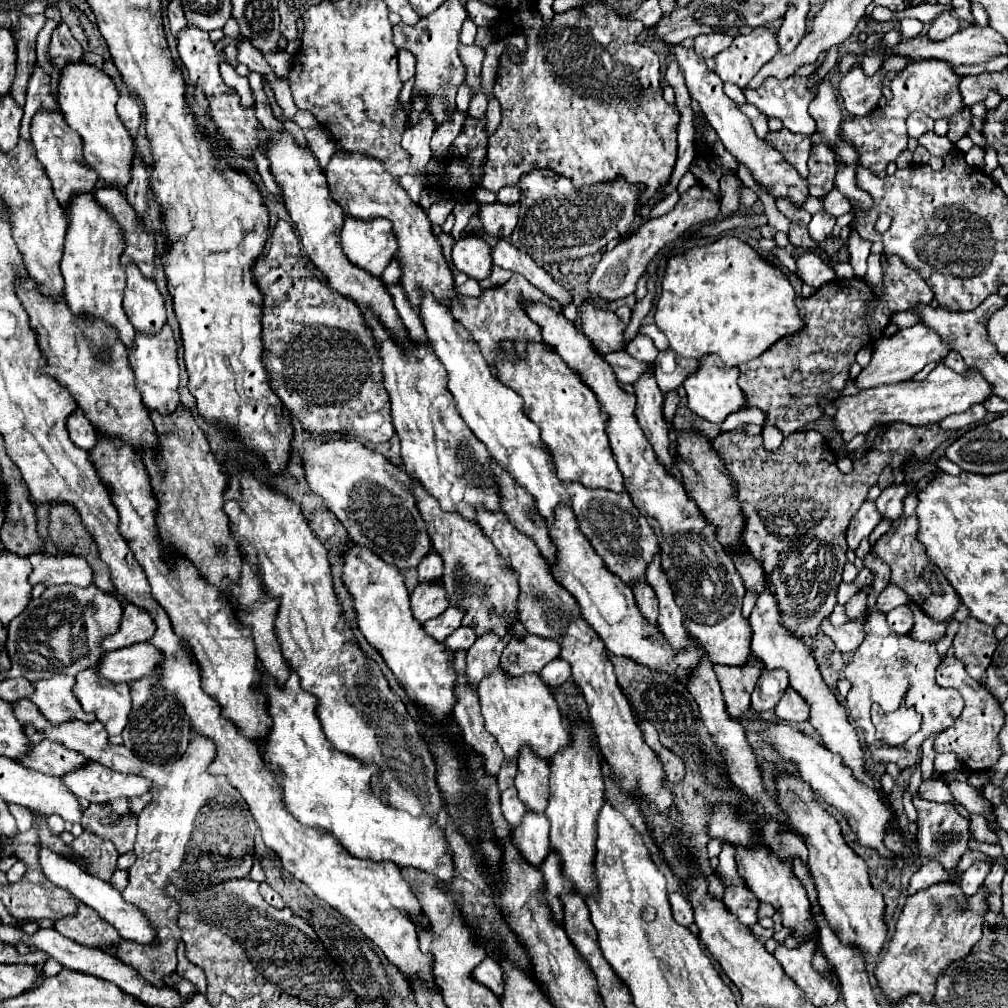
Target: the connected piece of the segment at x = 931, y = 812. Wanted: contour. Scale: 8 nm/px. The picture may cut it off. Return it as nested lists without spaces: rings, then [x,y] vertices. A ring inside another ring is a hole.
[[[918,794],[914,796],[914,806],[918,810],[918,850],[920,856],[928,860],[936,860],[948,874],[956,872],[956,866],[964,852],[968,850],[968,820],[964,820],[954,806],[949,803],[935,803],[922,800]]]

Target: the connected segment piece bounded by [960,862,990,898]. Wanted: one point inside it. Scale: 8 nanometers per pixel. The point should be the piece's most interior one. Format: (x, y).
(971, 880)

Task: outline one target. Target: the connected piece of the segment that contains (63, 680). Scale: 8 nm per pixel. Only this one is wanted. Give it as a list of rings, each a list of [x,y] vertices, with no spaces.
[[[58,674],[48,680],[36,680],[32,682],[32,686],[34,686],[34,694],[28,700],[38,706],[40,714],[48,722],[62,724],[68,720],[82,720],[82,722],[94,720],[94,716],[82,710],[82,706],[72,694],[74,678]]]

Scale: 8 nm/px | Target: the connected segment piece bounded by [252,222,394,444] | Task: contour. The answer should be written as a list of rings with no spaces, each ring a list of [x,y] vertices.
[[[288,222],[276,224],[270,252],[258,258],[252,274],[264,294],[262,360],[270,378],[270,386],[284,402],[288,412],[300,420],[304,428],[314,430],[314,436],[354,436],[372,444],[388,442],[394,436],[390,398],[384,390],[382,360],[378,360],[378,348],[374,348],[374,340],[370,340],[370,328],[362,324],[360,308],[350,298],[332,290],[306,266],[300,240]]]

